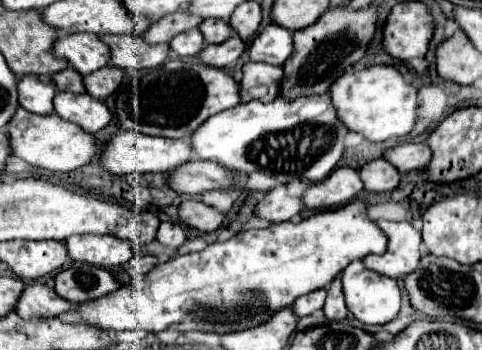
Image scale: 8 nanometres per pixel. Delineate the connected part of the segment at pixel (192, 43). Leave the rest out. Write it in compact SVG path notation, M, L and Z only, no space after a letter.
M187 29L187 33L179 33L171 39L169 47L179 55L179 57L195 57L199 51L205 47L205 39L199 29Z

